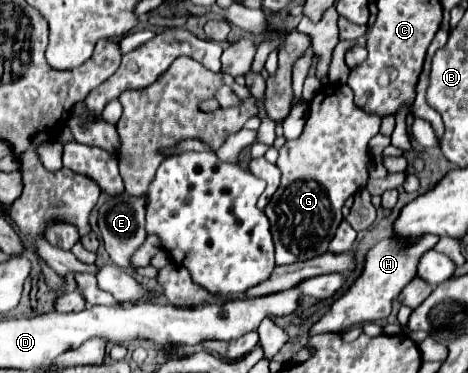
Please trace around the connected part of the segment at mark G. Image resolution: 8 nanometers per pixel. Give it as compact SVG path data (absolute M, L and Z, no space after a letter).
M325 84L309 104L309 118L303 128L303 134L297 140L289 140L279 150L277 168L281 170L281 186L269 200L265 214L271 222L271 234L275 242L275 262L277 264L293 264L301 260L309 260L327 252L333 234L343 220L341 208L345 200L367 186L367 160L369 150L367 142L379 134L381 118L377 114L367 114L353 102L353 92L347 84Z

